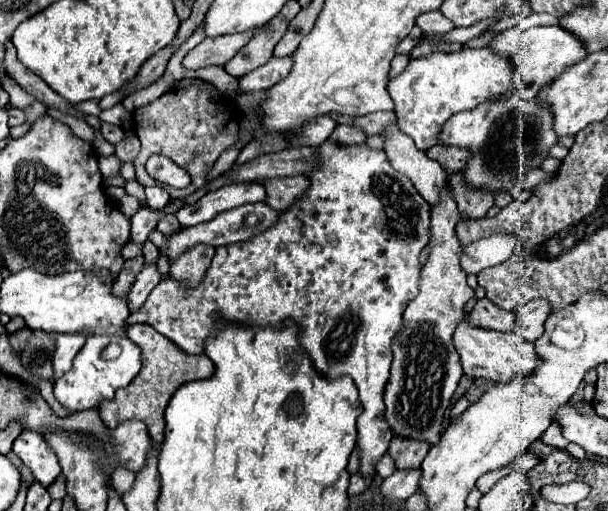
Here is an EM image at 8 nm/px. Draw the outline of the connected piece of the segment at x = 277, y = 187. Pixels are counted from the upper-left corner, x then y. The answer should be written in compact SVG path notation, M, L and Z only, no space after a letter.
M303 174L287 176L287 178L271 178L267 180L267 204L271 208L277 208L285 212L293 200L297 200L305 188L309 186L309 180Z

